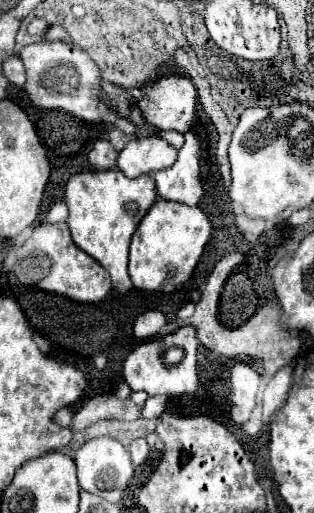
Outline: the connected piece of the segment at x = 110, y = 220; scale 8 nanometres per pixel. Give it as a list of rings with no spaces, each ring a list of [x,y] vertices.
[[[120,170],[80,172],[68,180],[64,200],[68,204],[68,226],[76,246],[96,258],[110,272],[116,290],[128,292],[132,288],[128,276],[130,236],[148,208],[156,202],[156,184],[152,176],[128,178]]]

